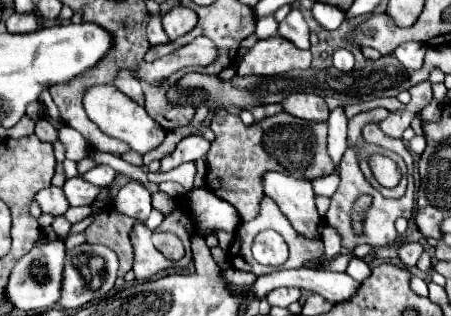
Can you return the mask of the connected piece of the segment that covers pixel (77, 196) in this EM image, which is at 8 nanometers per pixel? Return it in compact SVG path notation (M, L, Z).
M75 176L75 178L65 180L63 192L65 192L65 198L67 198L69 206L89 206L89 204L93 204L99 188L89 184L81 176Z

